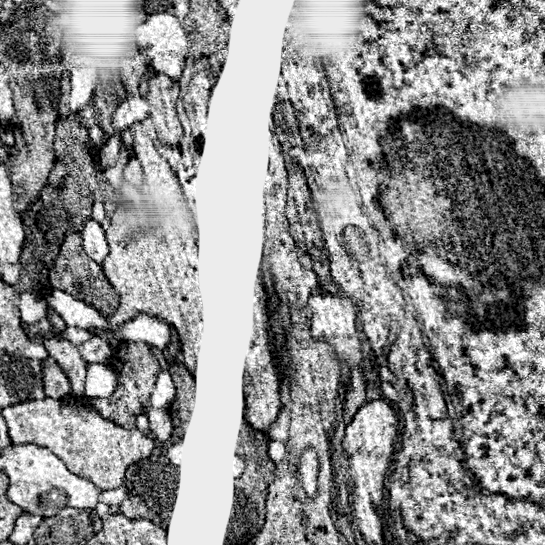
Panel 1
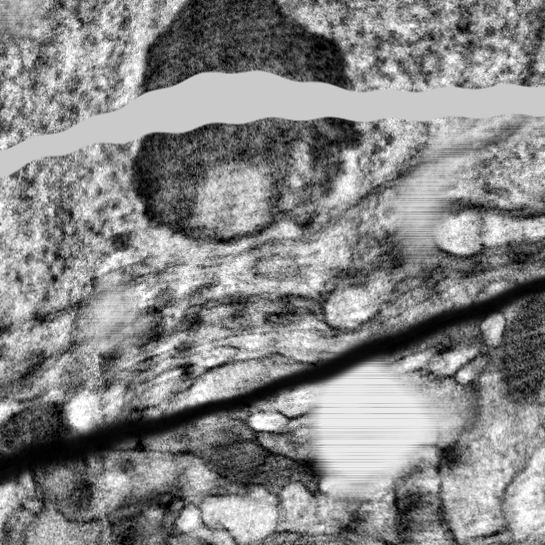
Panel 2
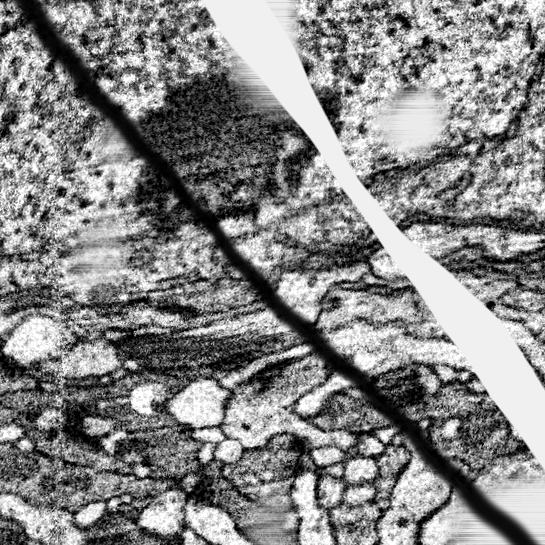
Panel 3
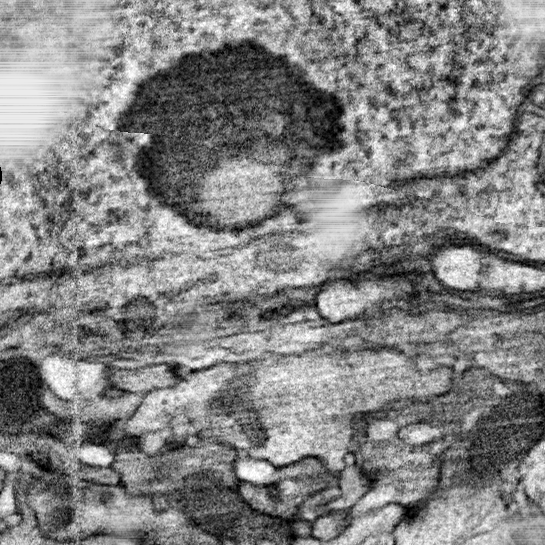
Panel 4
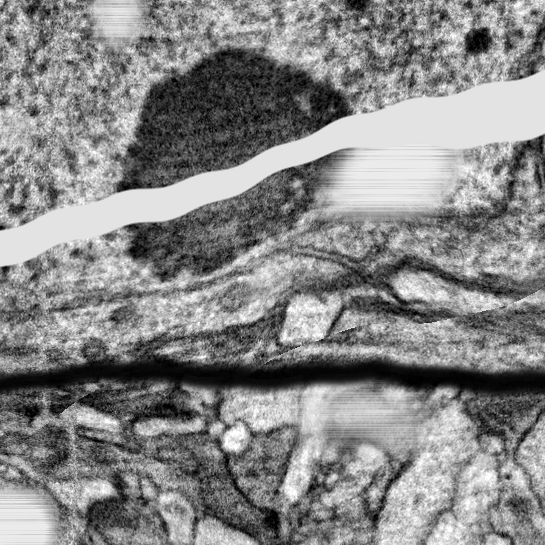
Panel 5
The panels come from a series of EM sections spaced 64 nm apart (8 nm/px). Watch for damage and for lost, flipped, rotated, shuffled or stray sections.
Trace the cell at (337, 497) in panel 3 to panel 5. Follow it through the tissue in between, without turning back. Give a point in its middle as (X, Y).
(319, 520)

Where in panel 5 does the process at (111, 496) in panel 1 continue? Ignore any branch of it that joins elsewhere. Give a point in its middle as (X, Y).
(493, 444)

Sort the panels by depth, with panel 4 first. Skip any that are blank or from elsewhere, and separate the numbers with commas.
4, 2, 1, 5, 3

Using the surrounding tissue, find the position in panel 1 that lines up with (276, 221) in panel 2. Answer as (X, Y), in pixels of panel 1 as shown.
(402, 247)

